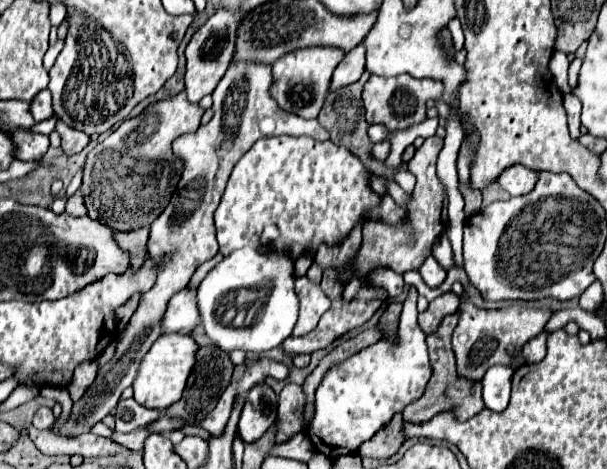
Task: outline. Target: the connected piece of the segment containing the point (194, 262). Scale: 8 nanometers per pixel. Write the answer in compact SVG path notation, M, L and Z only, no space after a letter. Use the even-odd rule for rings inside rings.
M233 61L231 67L227 69L225 77L219 81L219 85L215 87L215 91L211 93L211 95L213 95L213 111L215 111L213 119L211 119L207 125L199 127L195 133L181 135L181 137L177 137L177 139L173 141L173 153L179 155L179 157L185 161L185 169L183 169L183 173L181 173L181 181L179 181L179 185L177 185L177 191L173 193L169 205L167 205L165 211L153 221L151 233L149 233L149 241L147 241L149 257L151 257L157 265L161 265L163 271L157 273L155 285L149 289L149 293L141 295L141 301L139 301L133 317L129 319L123 337L121 337L119 343L117 343L117 351L115 351L113 359L99 369L93 385L85 391L85 395L83 395L79 401L73 401L69 419L67 419L57 431L55 431L55 427L51 427L51 431L53 431L55 435L61 435L61 437L79 437L79 435L83 435L83 433L89 433L95 423L103 421L103 417L111 413L111 409L117 405L121 393L123 393L127 387L131 387L143 355L149 351L151 343L153 343L157 337L163 335L163 331L161 331L161 315L165 315L165 307L167 307L169 299L189 283L191 275L195 273L195 269L197 269L201 263L209 261L209 259L217 253L213 213L215 213L215 209L217 209L217 205L219 205L219 199L221 199L221 195L223 195L223 191L225 191L225 185L227 185L227 179L229 179L229 175L231 175L233 165L239 161L239 157L241 157L243 153L247 153L247 151L253 147L253 143L255 143L257 139L261 139L259 121L261 121L265 115L273 115L273 119L275 119L275 123L277 123L275 135L291 135L291 137L307 135L307 137L313 137L313 139L321 141L321 131L323 131L323 141L329 139L329 133L327 133L325 129L321 129L321 125L317 123L317 119L301 119L301 117L297 117L297 115L293 115L293 113L281 111L281 107L275 103L275 99L273 99L271 93L269 93L271 85L273 85L273 73L271 73L271 67L265 67L265 63L237 63L237 61Z

